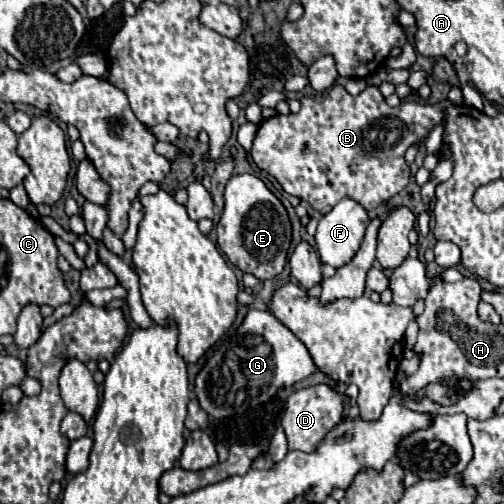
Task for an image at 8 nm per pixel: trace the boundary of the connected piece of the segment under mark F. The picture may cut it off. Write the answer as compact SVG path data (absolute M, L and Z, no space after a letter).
M341 200L329 214L319 220L315 248L323 264L333 268L345 266L361 246L369 216L355 200Z

